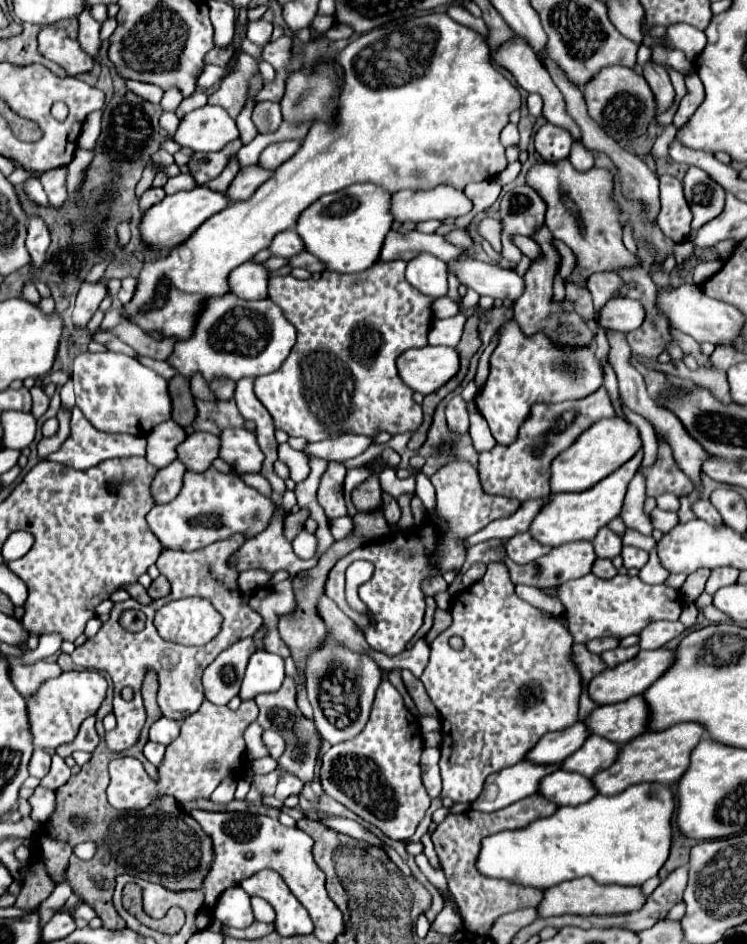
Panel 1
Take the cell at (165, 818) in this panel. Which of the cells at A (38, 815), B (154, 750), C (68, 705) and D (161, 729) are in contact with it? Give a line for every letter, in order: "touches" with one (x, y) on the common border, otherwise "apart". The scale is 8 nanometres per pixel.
A: touches (54, 811)
B: touches (146, 757)
C: touches (105, 693)
D: touches (150, 726)

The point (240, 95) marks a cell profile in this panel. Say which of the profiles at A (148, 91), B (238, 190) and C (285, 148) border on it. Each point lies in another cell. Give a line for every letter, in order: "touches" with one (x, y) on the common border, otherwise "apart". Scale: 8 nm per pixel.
A: apart
B: apart
C: apart

